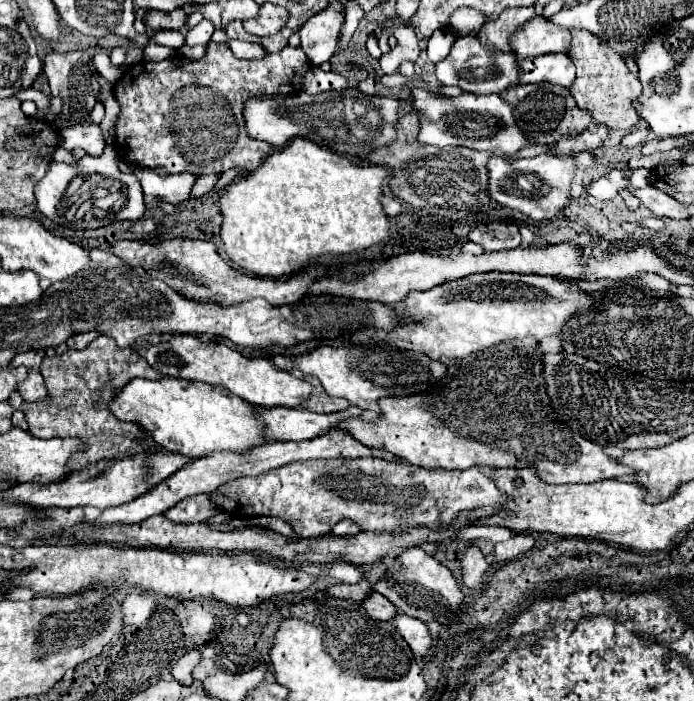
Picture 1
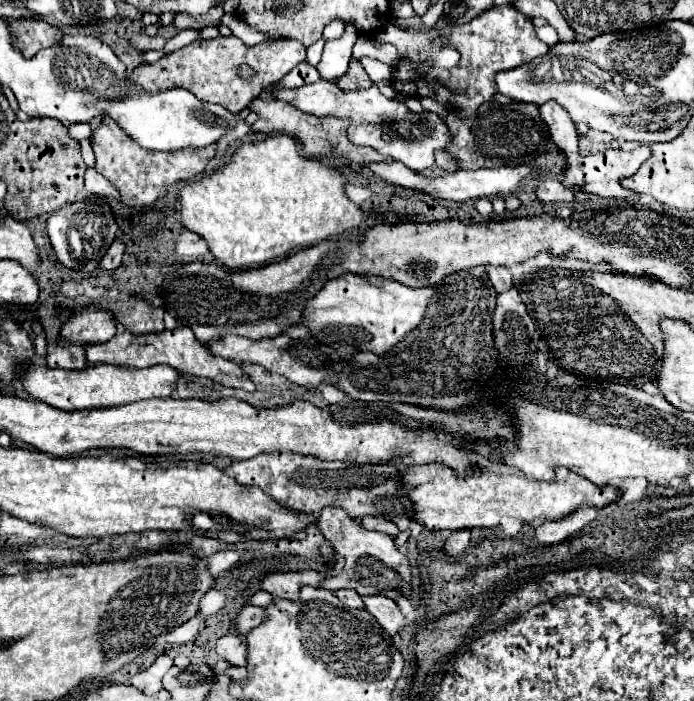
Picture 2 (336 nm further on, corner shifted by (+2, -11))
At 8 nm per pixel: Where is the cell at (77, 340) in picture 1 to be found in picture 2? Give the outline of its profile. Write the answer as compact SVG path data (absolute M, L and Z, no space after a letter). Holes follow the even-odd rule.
M80 312L80 316L72 316L72 320L60 328L60 336L80 346L104 344L116 336L116 324L112 324L110 312Z

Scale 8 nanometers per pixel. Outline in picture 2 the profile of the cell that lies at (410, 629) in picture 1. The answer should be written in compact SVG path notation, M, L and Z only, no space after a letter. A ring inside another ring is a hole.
M366 596L364 604L368 606L368 612L378 620L378 624L390 634L398 634L404 626L404 616L398 608L398 604L384 596Z

